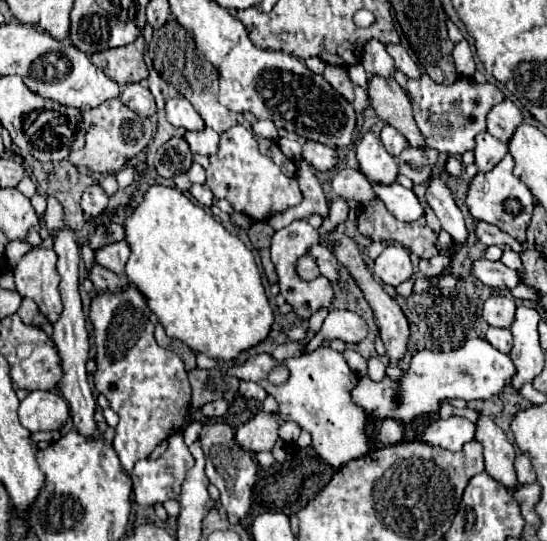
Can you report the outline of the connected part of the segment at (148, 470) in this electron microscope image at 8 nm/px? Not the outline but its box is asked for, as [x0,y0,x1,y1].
[133,433,195,509]

